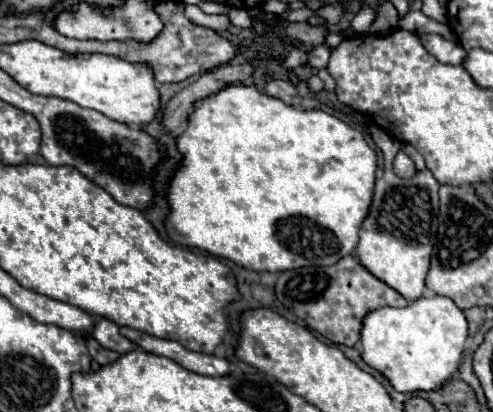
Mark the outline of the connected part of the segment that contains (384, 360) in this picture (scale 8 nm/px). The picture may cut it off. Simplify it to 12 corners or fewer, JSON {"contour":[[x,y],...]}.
{"contour":[[448,296],[368,312],[360,354],[398,392],[458,370],[464,312]]}

